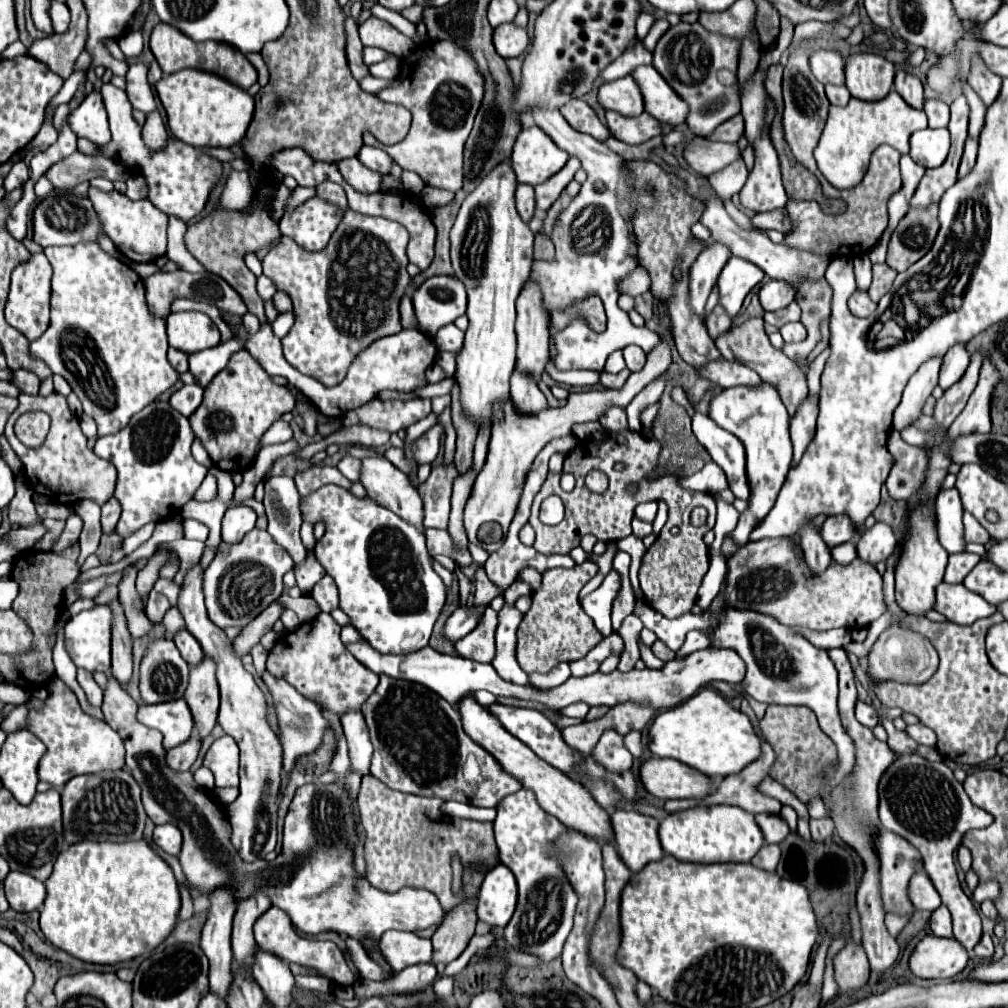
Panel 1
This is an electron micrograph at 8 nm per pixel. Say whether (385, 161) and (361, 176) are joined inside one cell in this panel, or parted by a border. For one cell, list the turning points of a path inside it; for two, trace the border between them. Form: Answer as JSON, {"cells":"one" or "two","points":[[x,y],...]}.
{"cells":"two","points":[[357,157],[366,167],[369,167],[370,169],[372,169],[372,171],[378,171],[378,173],[381,173],[383,176]]}

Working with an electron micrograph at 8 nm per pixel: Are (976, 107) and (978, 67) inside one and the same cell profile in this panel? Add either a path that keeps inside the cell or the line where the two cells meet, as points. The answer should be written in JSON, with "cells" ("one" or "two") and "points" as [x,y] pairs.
{"cells":"two","points":[[966,79],[970,87],[978,94],[979,100],[987,108]]}

